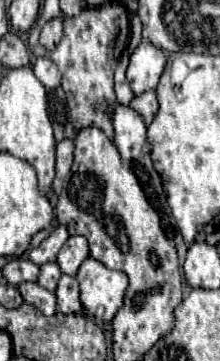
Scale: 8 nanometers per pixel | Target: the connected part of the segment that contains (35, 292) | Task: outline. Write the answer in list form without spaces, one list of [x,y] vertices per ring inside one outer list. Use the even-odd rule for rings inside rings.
[[[24,282],[18,286],[22,298],[26,304],[36,306],[44,316],[54,316],[56,314],[56,296],[48,292],[46,288],[38,286],[36,282]]]

